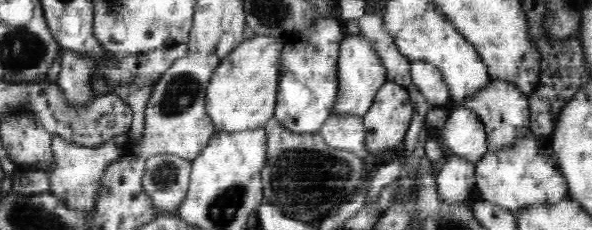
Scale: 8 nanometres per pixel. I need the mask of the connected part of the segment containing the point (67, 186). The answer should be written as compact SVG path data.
M53 135L52 138L53 144L53 166L52 172L49 174L50 181L50 190L49 193L57 195L61 199L62 204L66 204L72 210L93 212L95 204L100 196L100 191L102 186L100 181L103 179L105 170L109 167L114 161L123 156L125 150L124 145L120 145L116 139L108 140L100 145L91 145L91 146L81 146L73 142L65 141L63 137L59 135Z

